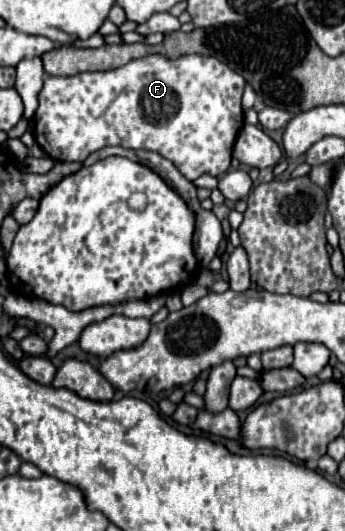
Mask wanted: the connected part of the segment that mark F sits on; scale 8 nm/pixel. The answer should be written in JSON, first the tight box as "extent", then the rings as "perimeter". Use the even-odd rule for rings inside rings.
{"extent":[33,55,245,181],"perimeter":[[[147,55],[111,71],[79,73],[73,77],[47,75],[39,93],[33,135],[41,149],[55,161],[83,163],[91,153],[109,145],[119,145],[127,149],[159,151],[163,157],[171,159],[189,181],[205,173],[219,177],[231,167],[233,143],[243,127],[243,87],[245,79],[241,75],[231,71],[223,61],[203,55],[183,55],[179,59]]]}

